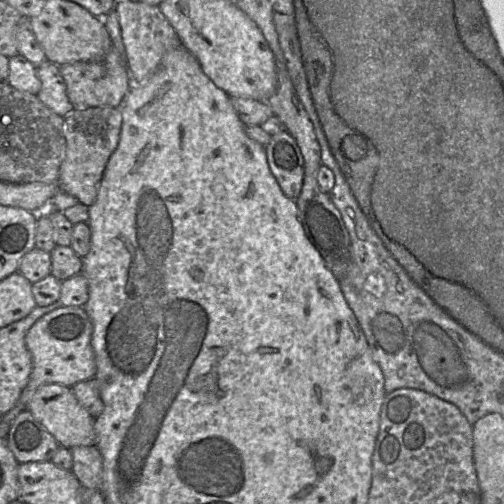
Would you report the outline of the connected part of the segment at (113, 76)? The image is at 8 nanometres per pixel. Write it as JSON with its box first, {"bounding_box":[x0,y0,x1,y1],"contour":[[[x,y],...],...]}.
{"bounding_box":[60,49,132,109],"contour":[[[115,49],[100,61],[79,61],[60,65],[60,74],[66,84],[66,94],[74,109],[96,106],[121,107],[121,101],[129,91],[132,80],[124,60]]]}

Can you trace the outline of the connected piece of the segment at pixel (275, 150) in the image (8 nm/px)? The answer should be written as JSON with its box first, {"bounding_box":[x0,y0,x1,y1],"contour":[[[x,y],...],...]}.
{"bounding_box":[265,130,304,201],"contour":[[[283,130],[271,136],[265,152],[269,169],[282,192],[295,201],[304,177],[304,158],[295,139]]]}

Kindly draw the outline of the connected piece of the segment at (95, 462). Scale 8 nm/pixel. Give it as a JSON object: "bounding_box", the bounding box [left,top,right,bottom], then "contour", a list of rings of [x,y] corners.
{"bounding_box":[70,446,103,489],"contour":[[[77,446],[70,449],[73,459],[71,471],[77,477],[83,487],[100,489],[103,475],[102,456],[96,446]]]}

